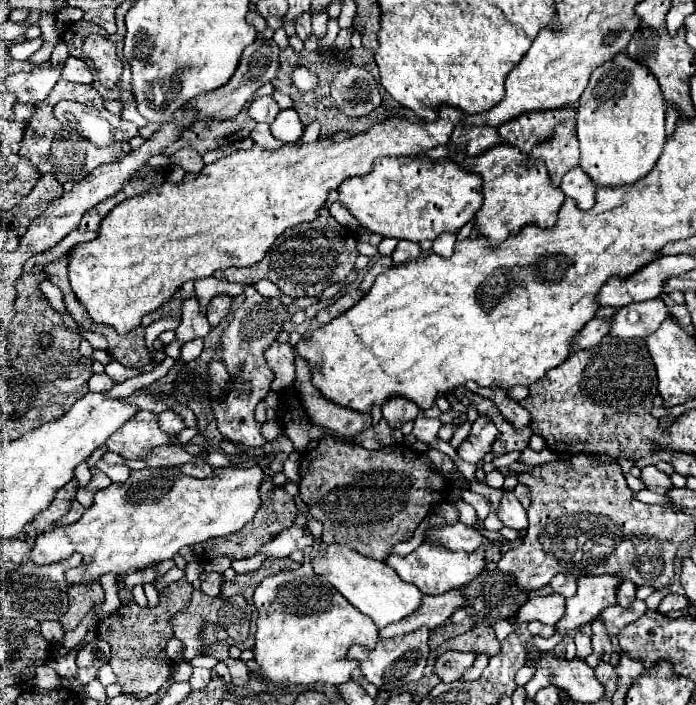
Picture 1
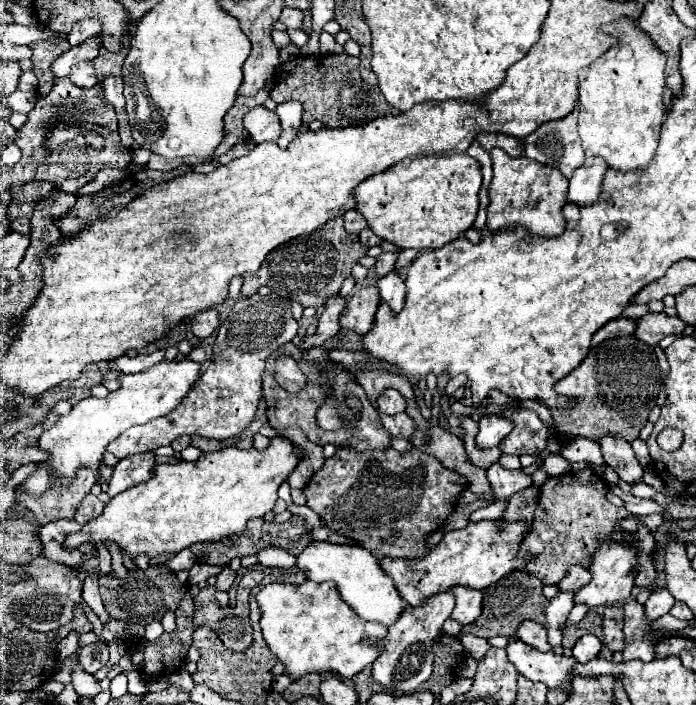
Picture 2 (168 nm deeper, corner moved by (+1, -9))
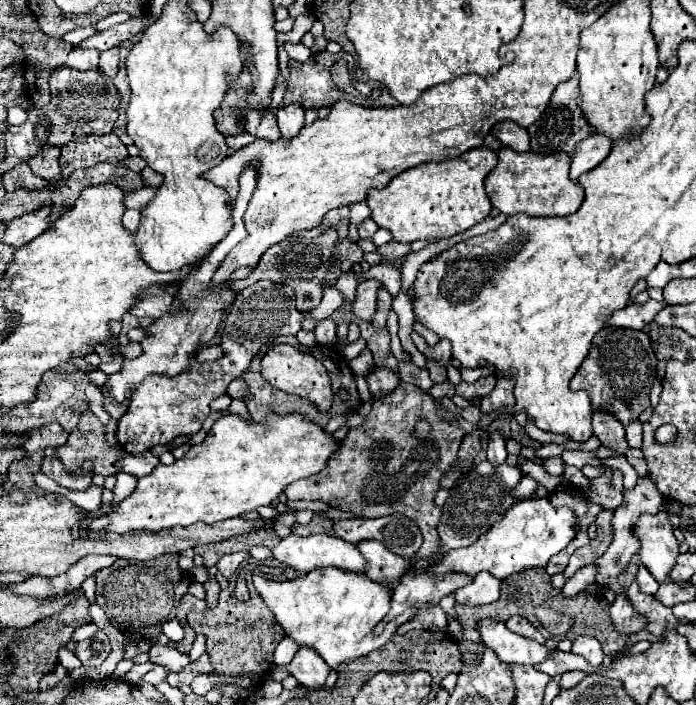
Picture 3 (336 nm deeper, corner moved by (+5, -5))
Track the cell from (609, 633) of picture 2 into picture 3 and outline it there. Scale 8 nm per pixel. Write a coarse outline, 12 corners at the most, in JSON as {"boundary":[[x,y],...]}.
{"boundary":[[616,596],[610,606],[614,628],[630,636],[644,628],[626,596]]}

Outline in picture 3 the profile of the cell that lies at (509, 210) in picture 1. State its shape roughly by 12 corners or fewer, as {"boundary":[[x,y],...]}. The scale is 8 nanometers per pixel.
{"boundary":[[502,146],[486,176],[506,216],[568,216],[582,188],[570,156]]}

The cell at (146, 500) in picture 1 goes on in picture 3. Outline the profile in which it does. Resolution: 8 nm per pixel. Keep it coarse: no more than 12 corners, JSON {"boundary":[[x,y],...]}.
{"boundary":[[228,414],[88,530],[160,532],[272,504],[338,448],[298,414]]}

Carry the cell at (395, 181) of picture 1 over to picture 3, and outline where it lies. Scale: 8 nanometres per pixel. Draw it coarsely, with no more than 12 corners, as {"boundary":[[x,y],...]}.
{"boundary":[[490,148],[424,162],[368,190],[396,242],[442,240],[492,204]]}

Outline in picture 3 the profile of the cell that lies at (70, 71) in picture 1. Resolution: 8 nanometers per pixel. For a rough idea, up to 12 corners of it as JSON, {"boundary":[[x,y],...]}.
{"boundary":[[72,50],[68,66],[80,72],[98,68],[94,50]]}

